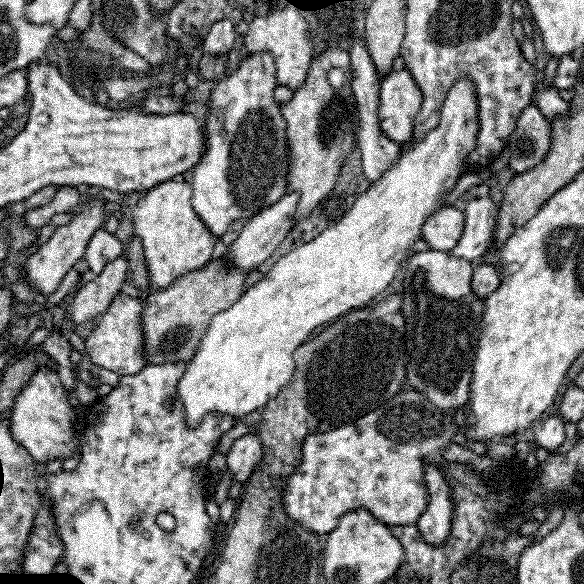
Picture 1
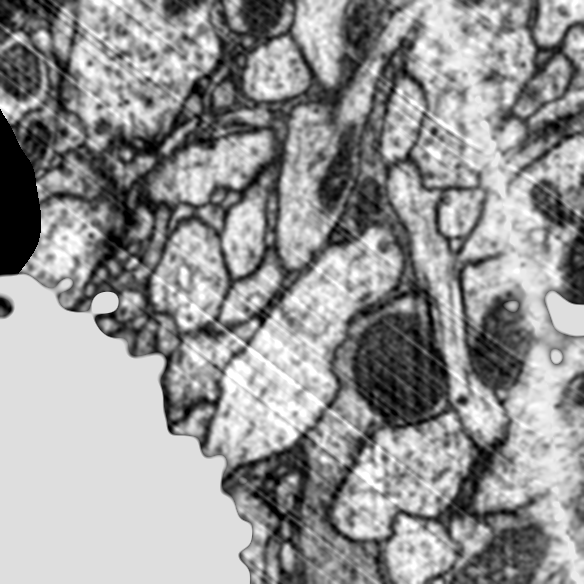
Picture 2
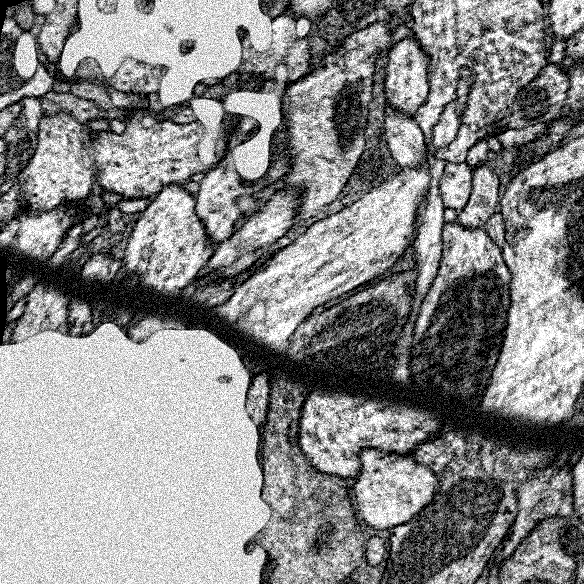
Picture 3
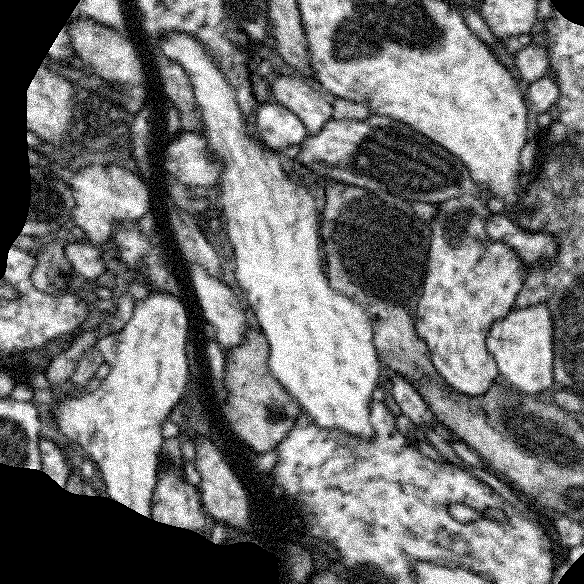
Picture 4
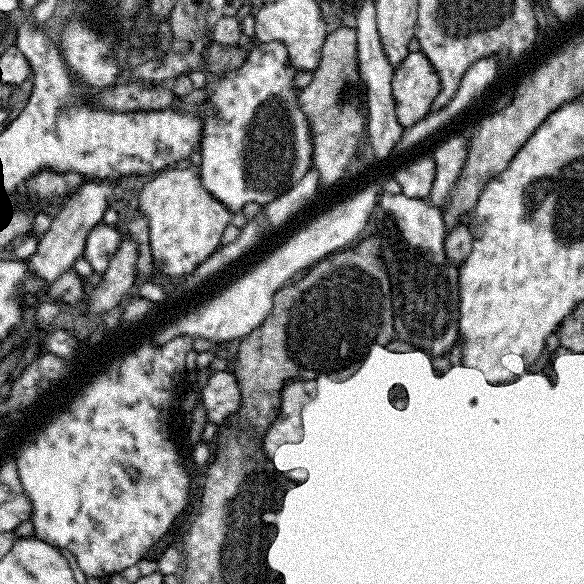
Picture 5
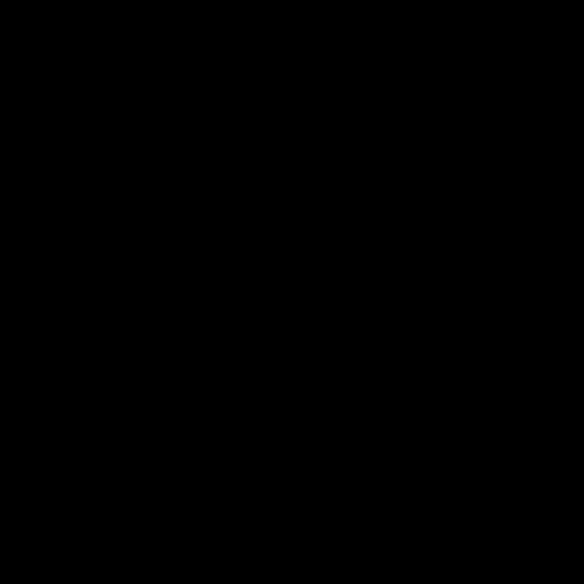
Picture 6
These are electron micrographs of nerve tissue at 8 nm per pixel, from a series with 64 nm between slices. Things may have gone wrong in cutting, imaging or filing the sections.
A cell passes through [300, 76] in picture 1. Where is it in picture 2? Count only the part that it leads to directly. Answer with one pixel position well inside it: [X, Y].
[276, 72]

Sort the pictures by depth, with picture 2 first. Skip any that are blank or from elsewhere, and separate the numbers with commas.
2, 3, 4, 1, 5

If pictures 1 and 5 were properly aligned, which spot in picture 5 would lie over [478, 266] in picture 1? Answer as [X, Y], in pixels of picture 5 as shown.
[450, 219]

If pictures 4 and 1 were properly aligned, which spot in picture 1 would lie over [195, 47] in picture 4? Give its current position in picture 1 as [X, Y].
[463, 125]

